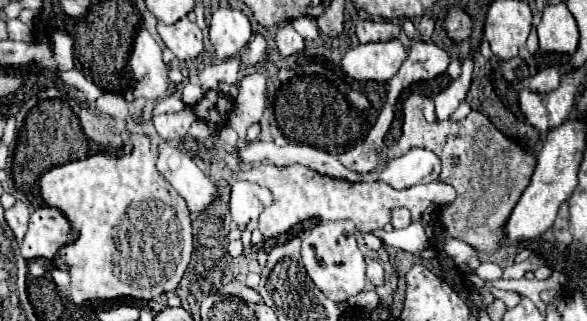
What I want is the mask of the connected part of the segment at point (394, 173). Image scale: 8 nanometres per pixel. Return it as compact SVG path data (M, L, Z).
M410 149L406 155L388 161L388 167L378 177L394 189L408 189L408 187L418 185L418 183L434 181L438 177L438 173L440 173L440 159L432 151L428 151L428 149Z

